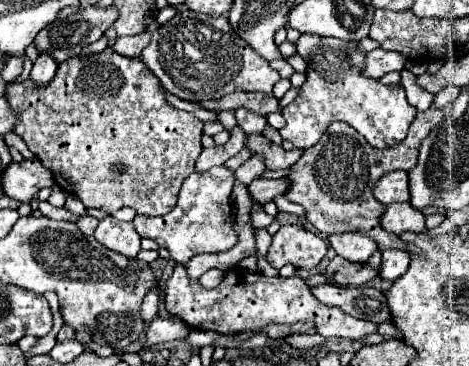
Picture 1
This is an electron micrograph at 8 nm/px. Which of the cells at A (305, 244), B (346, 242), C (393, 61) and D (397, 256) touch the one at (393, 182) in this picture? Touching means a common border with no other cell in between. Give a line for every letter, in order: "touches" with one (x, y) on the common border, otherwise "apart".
A: apart
B: apart
C: apart
D: apart

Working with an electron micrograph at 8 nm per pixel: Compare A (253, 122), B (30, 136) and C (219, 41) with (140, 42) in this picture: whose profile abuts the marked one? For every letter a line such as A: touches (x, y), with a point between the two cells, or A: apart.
A: apart
B: touches (123, 54)
C: touches (146, 46)

